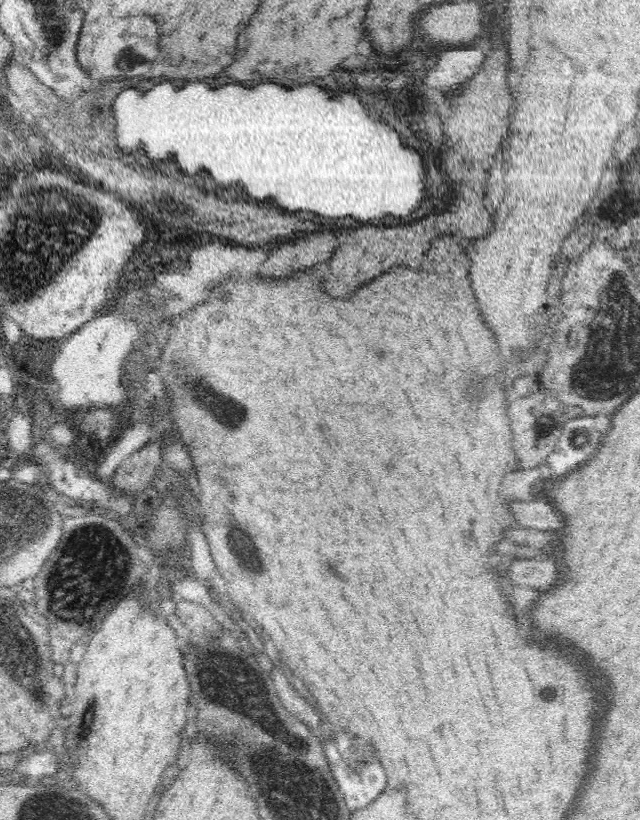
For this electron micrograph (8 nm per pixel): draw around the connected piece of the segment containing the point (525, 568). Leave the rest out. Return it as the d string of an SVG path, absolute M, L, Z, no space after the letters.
M539 557L535 559L516 560L512 564L512 568L508 568L506 574L510 582L514 582L514 584L536 588L536 590L548 590L561 577L559 570L560 566L557 559L553 557Z

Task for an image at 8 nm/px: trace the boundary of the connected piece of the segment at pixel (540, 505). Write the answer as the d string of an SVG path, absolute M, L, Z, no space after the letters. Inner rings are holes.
M542 499L512 502L512 512L523 528L555 531L563 527L561 512Z

